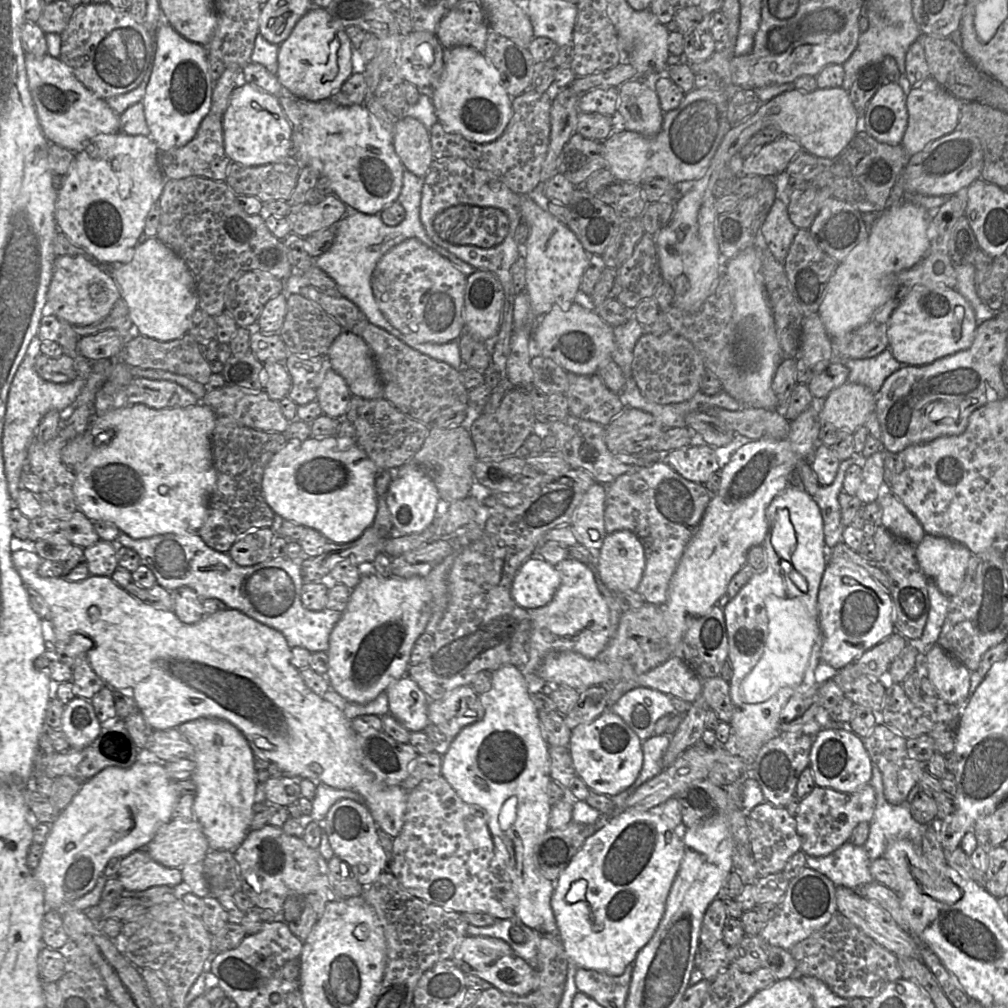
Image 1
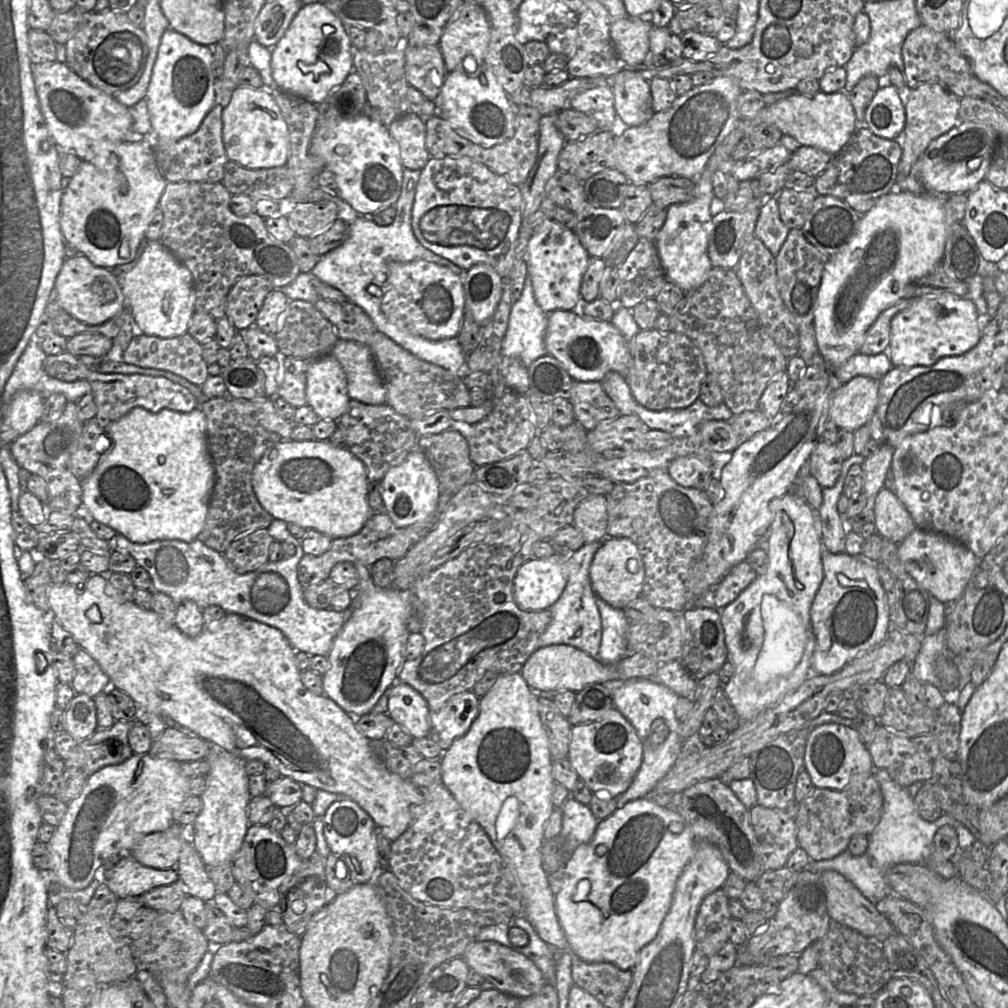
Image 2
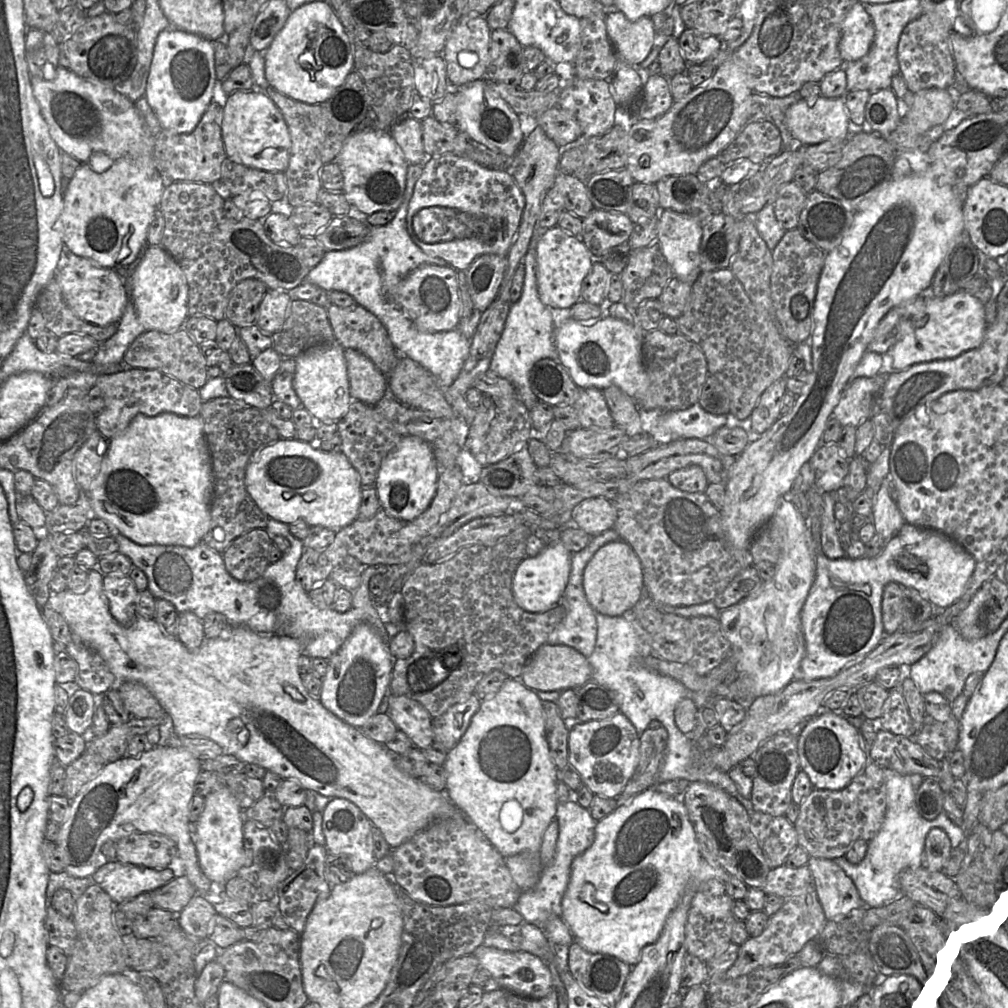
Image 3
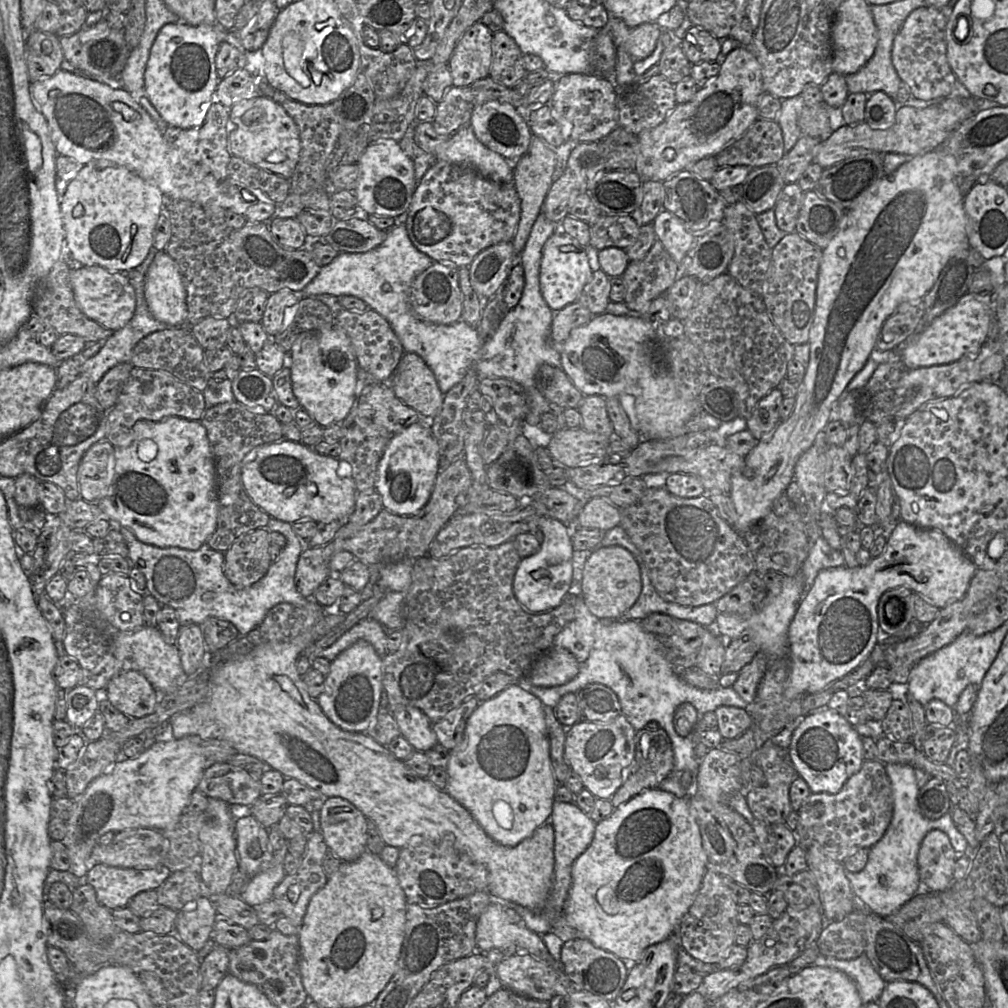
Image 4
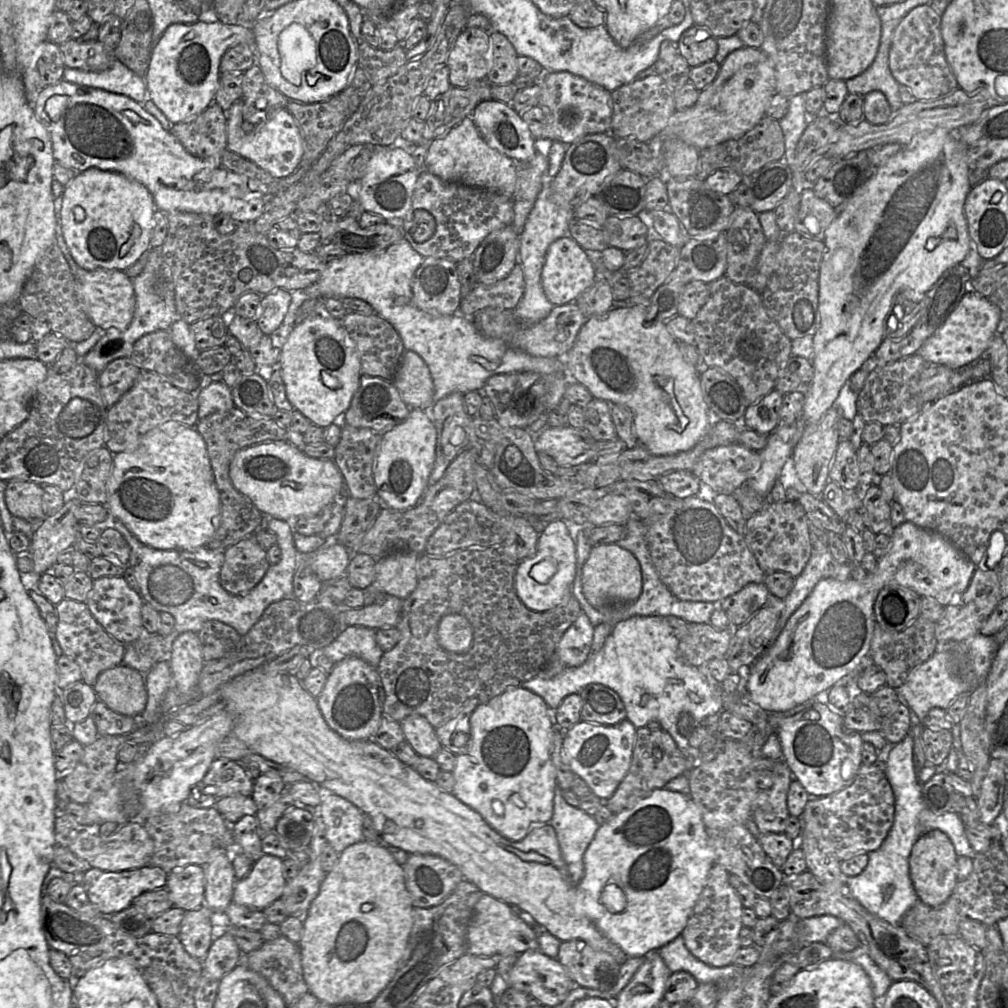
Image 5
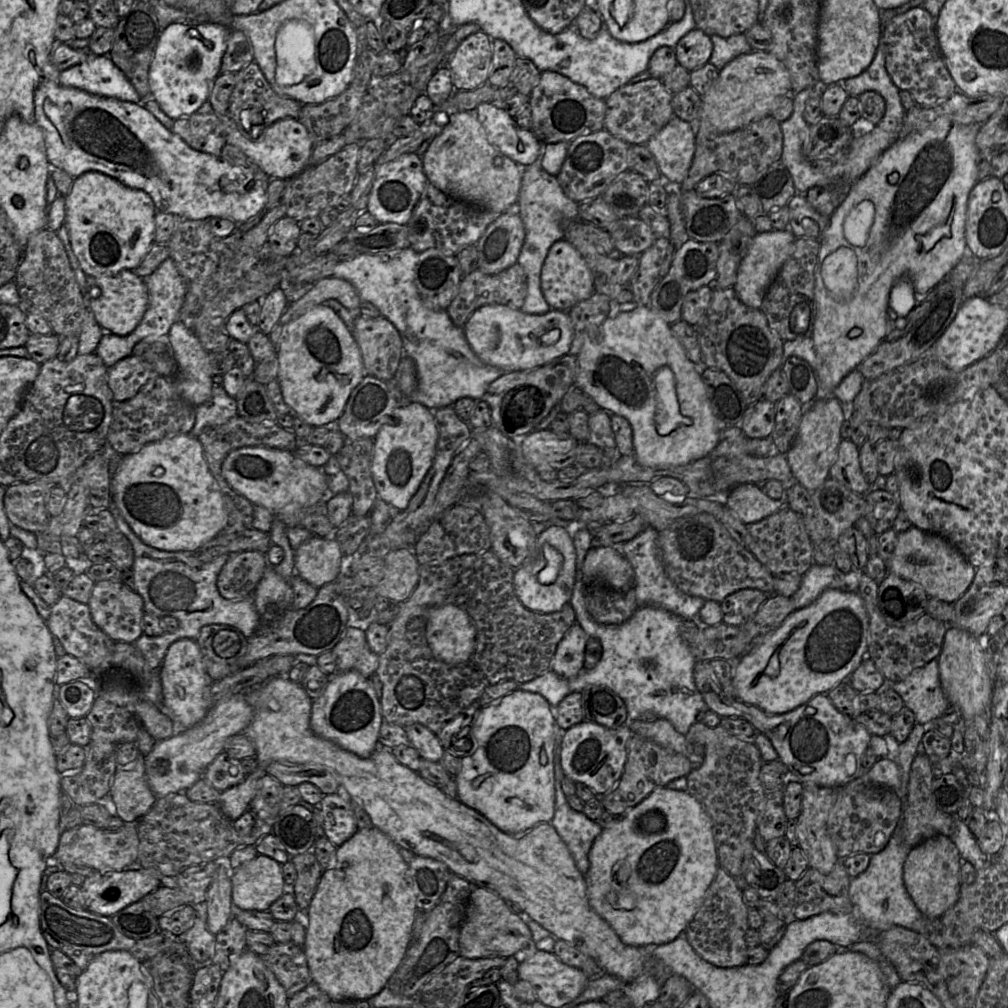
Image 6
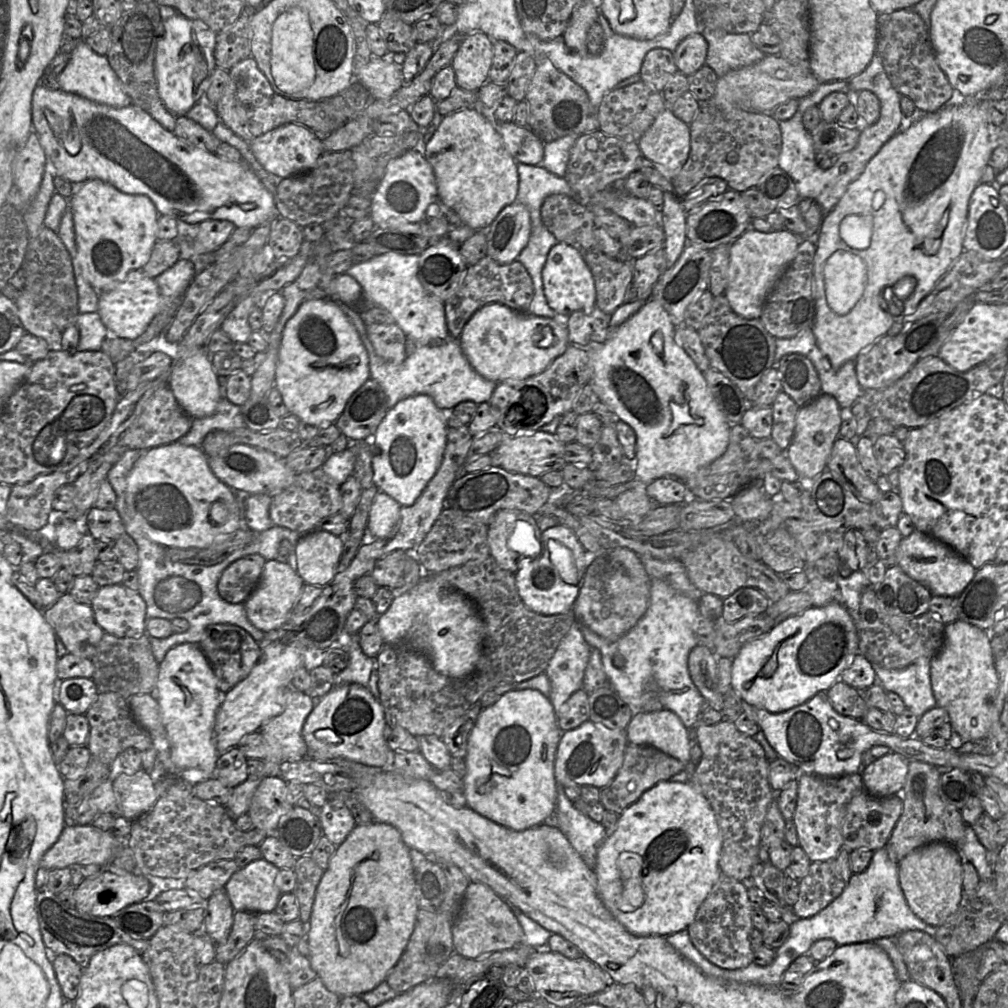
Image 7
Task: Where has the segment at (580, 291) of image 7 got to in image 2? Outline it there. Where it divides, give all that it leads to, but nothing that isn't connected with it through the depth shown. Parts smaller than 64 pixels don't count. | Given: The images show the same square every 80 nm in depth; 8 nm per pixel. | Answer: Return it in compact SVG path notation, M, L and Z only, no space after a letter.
M546 219L536 229L527 245L527 274L531 279L535 300L544 312L573 309L580 299L581 283L589 257L574 230L556 220Z

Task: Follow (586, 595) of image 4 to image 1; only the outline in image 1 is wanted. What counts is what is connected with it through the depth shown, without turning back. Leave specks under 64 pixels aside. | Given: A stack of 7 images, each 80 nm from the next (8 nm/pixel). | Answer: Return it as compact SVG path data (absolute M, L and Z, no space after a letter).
M618 530L607 534L597 555L596 571L609 590L636 591L645 569L645 554L633 532Z

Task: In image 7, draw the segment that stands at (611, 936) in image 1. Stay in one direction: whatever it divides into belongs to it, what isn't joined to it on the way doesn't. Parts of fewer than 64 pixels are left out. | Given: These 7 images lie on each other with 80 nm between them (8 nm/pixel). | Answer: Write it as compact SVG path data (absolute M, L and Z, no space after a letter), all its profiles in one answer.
M661 781L647 790L620 817L618 827L598 849L597 894L605 908L636 936L667 937L687 929L719 874L722 836L708 800L690 783Z

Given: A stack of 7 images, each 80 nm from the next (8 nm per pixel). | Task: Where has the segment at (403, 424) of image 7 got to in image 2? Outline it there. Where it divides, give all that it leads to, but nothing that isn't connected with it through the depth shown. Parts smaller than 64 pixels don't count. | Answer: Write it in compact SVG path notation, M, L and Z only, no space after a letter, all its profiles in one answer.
M412 450L398 466L392 467L380 483L380 492L385 511L397 527L421 523L436 515L440 498L440 483L437 474L425 454Z

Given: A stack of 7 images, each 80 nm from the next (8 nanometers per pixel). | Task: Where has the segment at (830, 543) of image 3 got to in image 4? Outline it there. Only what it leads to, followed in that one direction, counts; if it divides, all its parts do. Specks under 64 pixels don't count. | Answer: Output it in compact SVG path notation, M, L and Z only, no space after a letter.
M820 537L810 548L808 557L801 567L804 594L810 590L821 570L843 566L845 558L842 551L833 549L823 537Z

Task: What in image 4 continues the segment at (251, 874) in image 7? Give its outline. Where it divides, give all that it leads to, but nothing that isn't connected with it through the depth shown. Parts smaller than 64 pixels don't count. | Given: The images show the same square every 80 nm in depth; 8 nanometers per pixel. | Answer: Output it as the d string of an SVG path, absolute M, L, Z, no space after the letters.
M287 847L273 852L273 859L269 866L253 876L240 895L240 898L251 906L257 906L273 899L274 889L285 877L284 860L287 855Z

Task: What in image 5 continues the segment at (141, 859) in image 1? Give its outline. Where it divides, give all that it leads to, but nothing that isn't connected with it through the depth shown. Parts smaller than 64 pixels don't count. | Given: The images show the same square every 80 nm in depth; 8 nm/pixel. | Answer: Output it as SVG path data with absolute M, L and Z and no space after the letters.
M152 865L118 872L90 868L84 874L83 886L89 900L98 907L102 915L109 917L128 908L142 893L164 888L168 875L162 868Z

